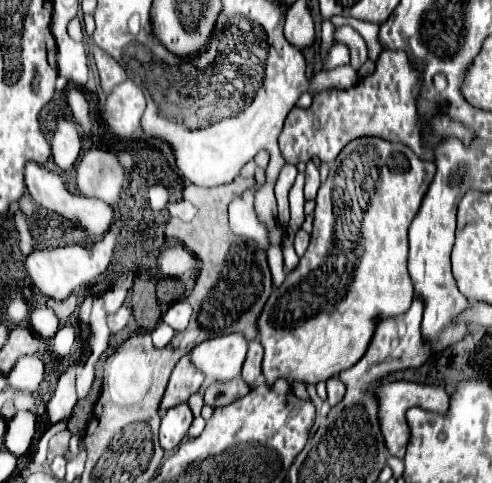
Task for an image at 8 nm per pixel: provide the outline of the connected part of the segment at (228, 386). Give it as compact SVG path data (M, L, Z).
M236 377L236 379L230 379L226 383L222 381L214 381L206 387L204 391L204 401L206 405L210 407L224 407L228 403L234 403L236 399L244 397L250 393L250 385L242 379L242 377Z

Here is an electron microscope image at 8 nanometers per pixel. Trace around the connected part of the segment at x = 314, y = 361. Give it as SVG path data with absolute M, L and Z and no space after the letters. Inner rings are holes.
M364 137L364 139L354 139L352 143L348 143L348 147L344 147L344 151L336 157L336 161L330 165L330 173L328 173L328 179L326 183L318 189L318 195L316 195L316 201L320 205L316 205L314 209L314 231L312 231L312 239L310 239L310 247L306 251L306 255L300 259L300 265L290 273L286 275L286 281L282 283L282 287L274 289L268 303L264 305L264 311L260 315L260 343L264 347L264 363L262 363L262 373L266 377L266 383L272 383L274 379L278 377L284 377L288 381L302 381L302 383L312 383L316 385L318 381L326 381L330 379L332 375L338 375L340 371L356 365L364 353L368 351L368 345L374 337L374 331L376 331L376 325L382 321L382 319L390 319L390 317L396 317L396 315L402 315L408 311L410 303L412 303L412 281L408 279L408 269L406 269L406 257L408 257L408 227L412 223L412 219L416 217L420 205L422 205L422 199L424 199L424 193L428 191L430 183L432 183L432 177L436 173L436 165L434 163L428 163L428 161L422 161L408 149L404 147L402 143L388 143L384 139L372 139L372 137ZM352 253L358 253L360 257L356 259L356 265L354 269L350 269L350 255Z

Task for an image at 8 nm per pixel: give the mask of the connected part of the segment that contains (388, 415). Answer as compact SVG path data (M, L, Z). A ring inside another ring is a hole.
M394 381L394 383L382 383L380 385L380 425L384 431L384 441L390 451L390 455L402 459L406 455L406 445L410 439L410 425L406 421L406 411L410 407L420 407L430 413L446 415L450 405L450 397L442 387L430 387L430 385L418 385L408 381Z

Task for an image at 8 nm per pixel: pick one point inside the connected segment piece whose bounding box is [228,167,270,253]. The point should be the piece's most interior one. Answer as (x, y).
(244, 220)

